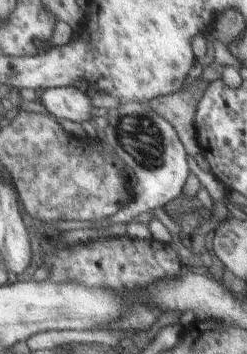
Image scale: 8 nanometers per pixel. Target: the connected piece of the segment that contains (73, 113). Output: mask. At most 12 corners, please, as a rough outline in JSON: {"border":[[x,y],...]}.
{"border":[[72,86],[46,88],[40,103],[54,117],[93,119],[90,99]]}

